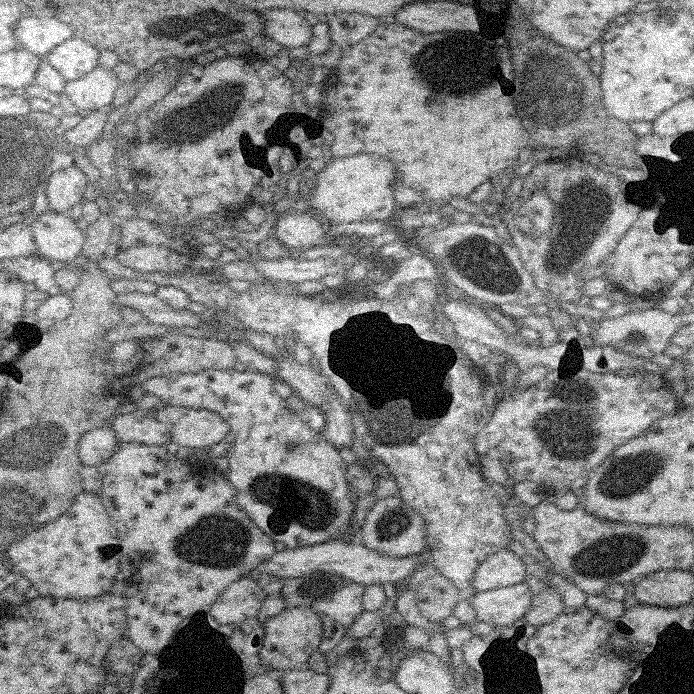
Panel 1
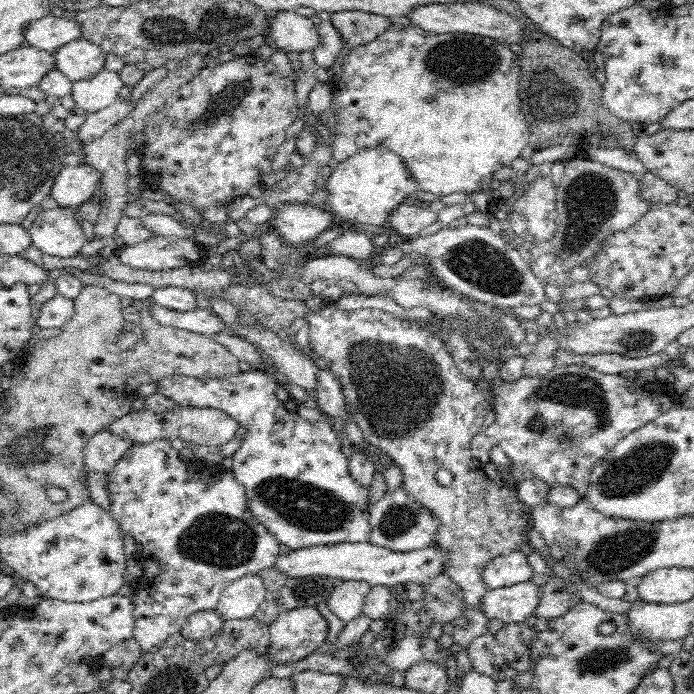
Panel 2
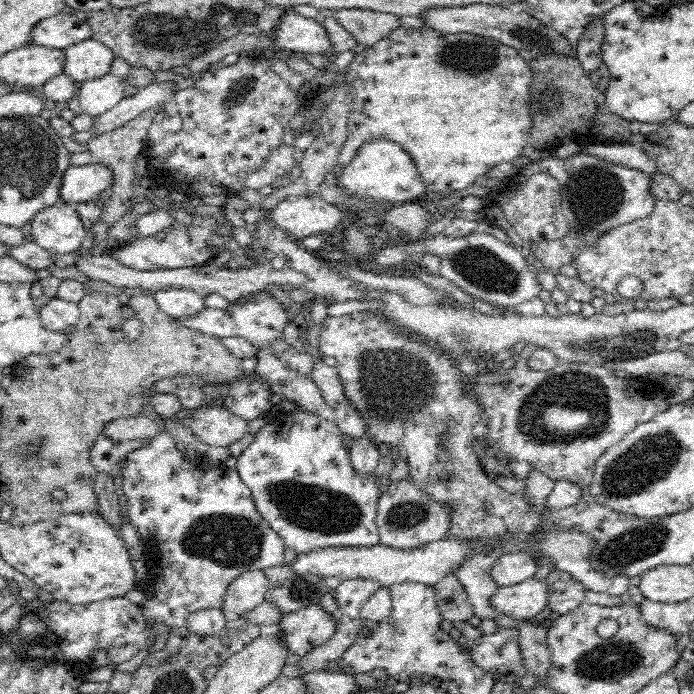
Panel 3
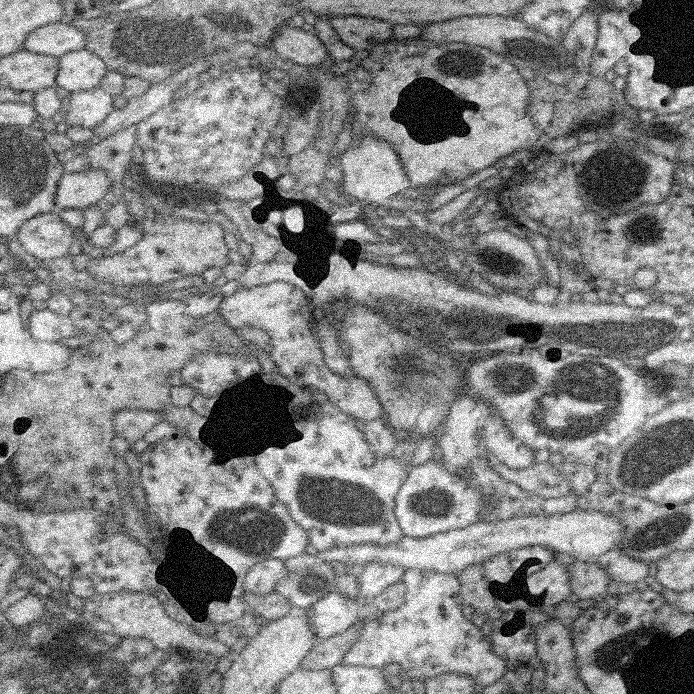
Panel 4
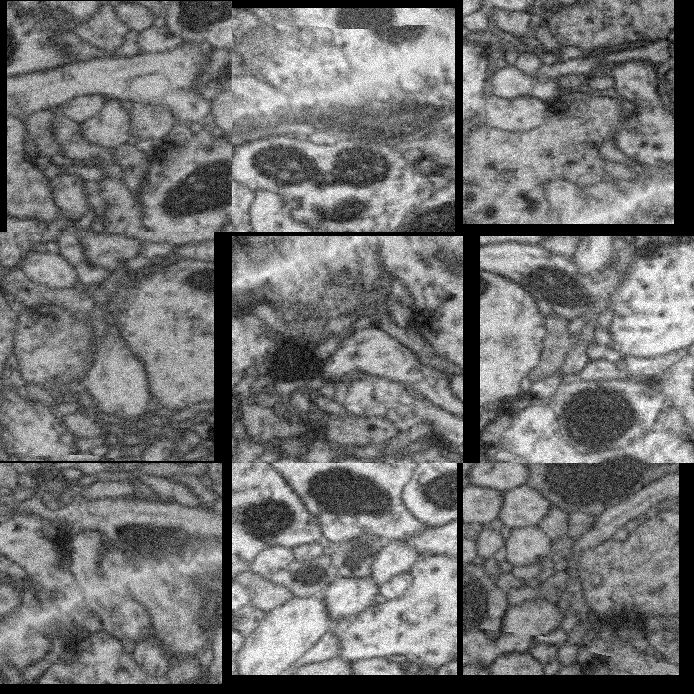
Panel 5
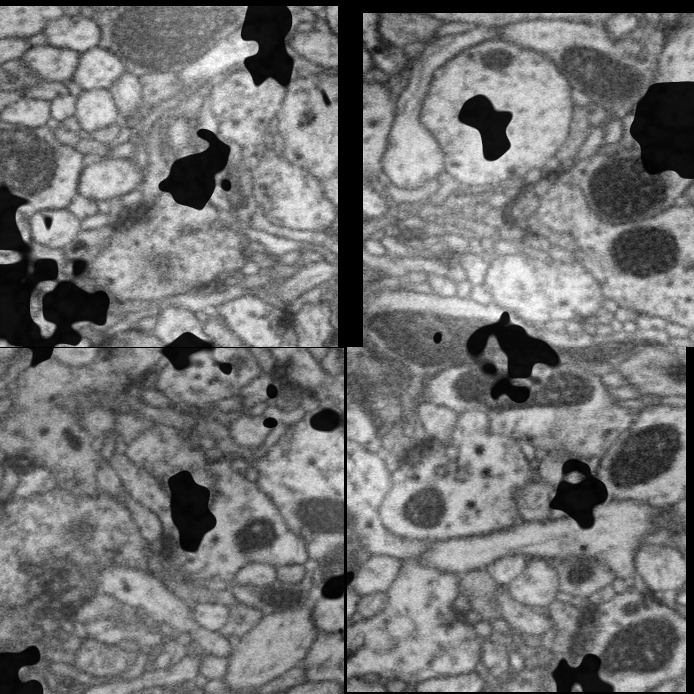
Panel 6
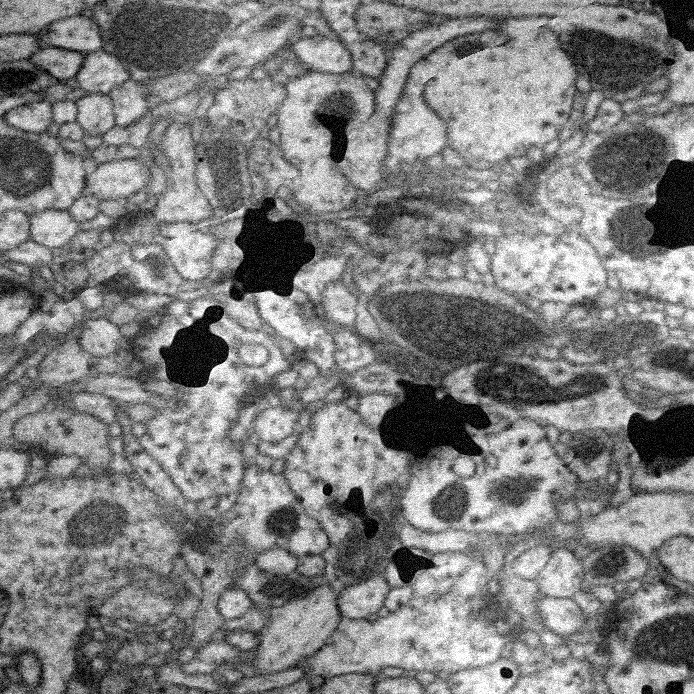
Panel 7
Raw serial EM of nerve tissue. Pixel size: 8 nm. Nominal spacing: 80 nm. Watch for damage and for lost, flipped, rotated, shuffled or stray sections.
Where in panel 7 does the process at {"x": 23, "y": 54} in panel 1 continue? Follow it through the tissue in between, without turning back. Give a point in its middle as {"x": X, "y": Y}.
{"x": 61, "y": 65}

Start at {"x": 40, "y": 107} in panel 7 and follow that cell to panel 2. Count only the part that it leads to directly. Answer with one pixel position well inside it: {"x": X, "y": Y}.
{"x": 7, "y": 105}

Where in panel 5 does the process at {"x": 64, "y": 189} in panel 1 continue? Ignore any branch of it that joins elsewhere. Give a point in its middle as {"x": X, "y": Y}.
{"x": 532, "y": 619}

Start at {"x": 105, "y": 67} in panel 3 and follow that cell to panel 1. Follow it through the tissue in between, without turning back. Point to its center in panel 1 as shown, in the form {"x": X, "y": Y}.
{"x": 74, "y": 59}

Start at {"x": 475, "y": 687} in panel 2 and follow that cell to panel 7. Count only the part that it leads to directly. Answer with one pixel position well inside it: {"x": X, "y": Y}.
{"x": 451, "y": 624}

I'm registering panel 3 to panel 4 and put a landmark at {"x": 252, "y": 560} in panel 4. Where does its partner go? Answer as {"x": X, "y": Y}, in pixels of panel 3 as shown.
{"x": 238, "y": 569}

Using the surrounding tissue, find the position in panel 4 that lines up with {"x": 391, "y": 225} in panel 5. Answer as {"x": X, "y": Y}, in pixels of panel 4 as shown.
{"x": 620, "y": 441}

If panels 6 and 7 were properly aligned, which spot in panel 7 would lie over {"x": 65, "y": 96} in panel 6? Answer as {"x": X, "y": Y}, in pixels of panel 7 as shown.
{"x": 62, "y": 99}

